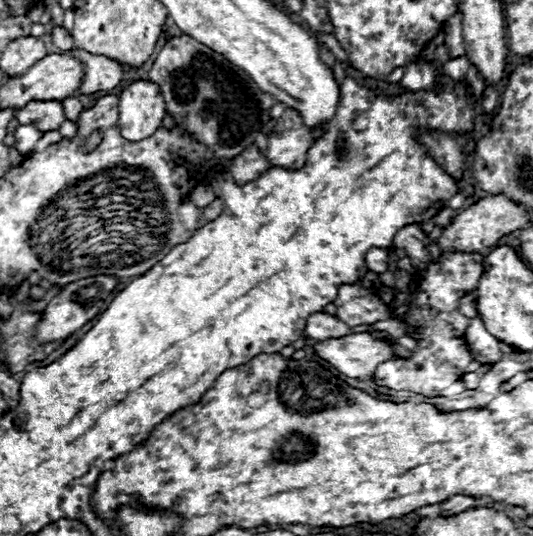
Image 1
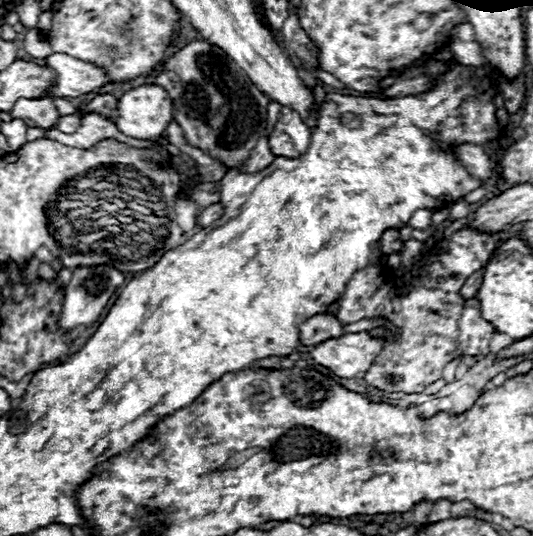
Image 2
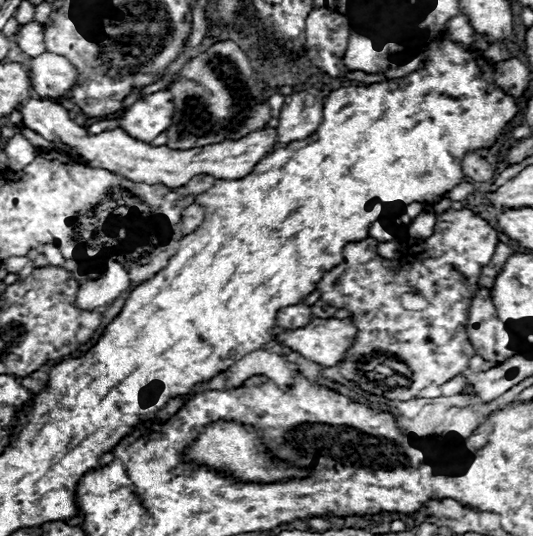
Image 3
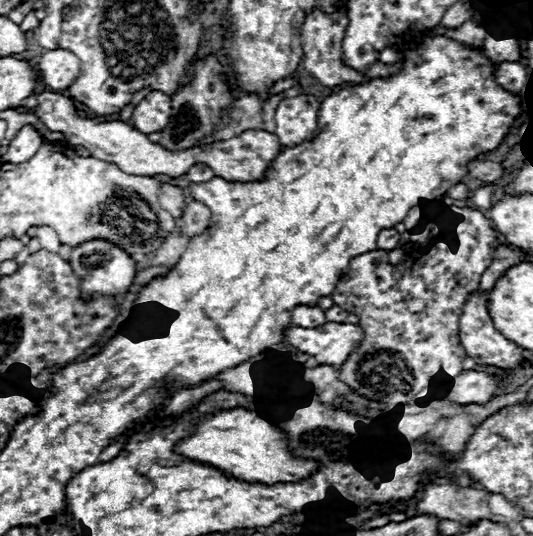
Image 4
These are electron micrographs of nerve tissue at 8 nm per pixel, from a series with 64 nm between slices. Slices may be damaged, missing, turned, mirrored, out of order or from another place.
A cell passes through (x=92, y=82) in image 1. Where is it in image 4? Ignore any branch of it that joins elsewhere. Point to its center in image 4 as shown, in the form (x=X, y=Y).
(x=59, y=69)

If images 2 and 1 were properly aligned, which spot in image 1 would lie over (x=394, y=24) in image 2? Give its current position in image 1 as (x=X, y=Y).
(x=406, y=7)

